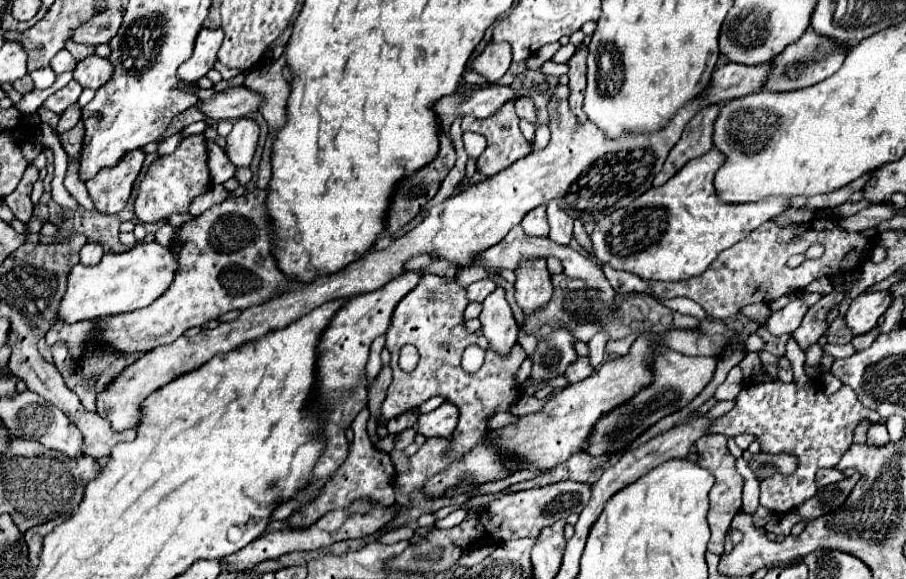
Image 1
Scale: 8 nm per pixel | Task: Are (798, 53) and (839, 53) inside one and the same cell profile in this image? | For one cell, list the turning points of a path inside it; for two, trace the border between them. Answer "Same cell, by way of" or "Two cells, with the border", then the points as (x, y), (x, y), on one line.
Same cell, by way of (819, 54)

